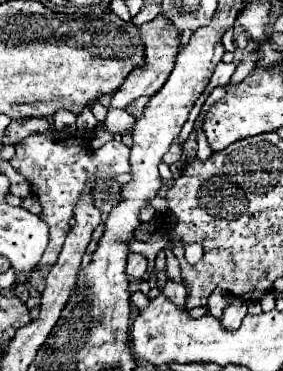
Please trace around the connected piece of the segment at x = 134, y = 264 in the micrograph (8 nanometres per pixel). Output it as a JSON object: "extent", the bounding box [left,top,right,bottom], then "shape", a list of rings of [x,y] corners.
{"extent":[126,254,146,278],"shape":[[[130,254],[128,256],[128,266],[126,266],[126,274],[132,278],[142,278],[146,272],[146,258],[140,254]]]}

